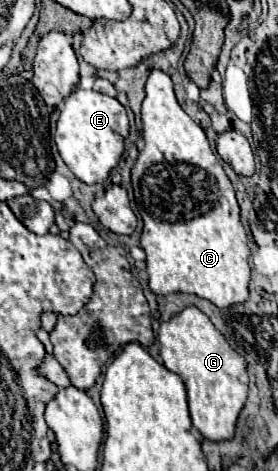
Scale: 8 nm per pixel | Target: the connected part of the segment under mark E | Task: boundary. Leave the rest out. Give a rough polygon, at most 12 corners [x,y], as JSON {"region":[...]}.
{"region":[[71,91],[55,129],[61,159],[101,183],[125,149],[123,105]]}

